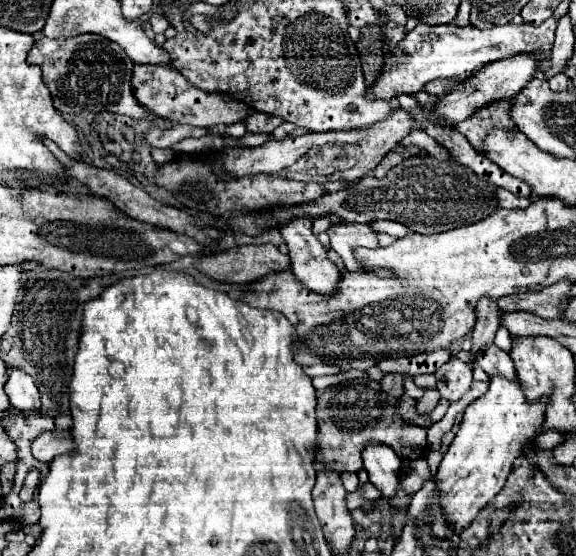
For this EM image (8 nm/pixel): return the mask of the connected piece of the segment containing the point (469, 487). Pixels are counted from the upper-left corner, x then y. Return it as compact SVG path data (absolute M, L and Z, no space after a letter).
M497 376L491 380L489 390L473 406L467 406L459 432L433 478L441 496L441 508L445 510L445 518L451 520L453 530L463 532L469 528L479 510L505 486L513 460L523 454L525 444L537 436L545 420L545 404L545 398L529 402L519 382Z

